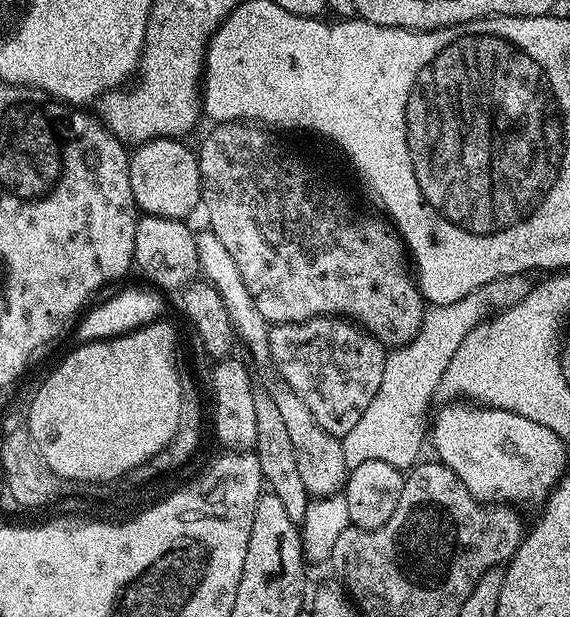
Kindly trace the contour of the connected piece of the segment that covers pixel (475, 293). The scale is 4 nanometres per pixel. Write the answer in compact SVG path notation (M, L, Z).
M511 275L498 277L494 281L486 281L486 285L478 285L466 297L458 301L450 301L450 305L429 306L422 317L422 325L418 333L405 347L393 347L386 357L386 369L382 369L382 385L378 385L378 393L374 393L374 401L366 405L366 413L358 420L358 425L350 429L342 437L344 456L349 469L362 465L362 461L386 461L386 465L394 465L399 471L407 472L416 466L421 458L420 450L426 447L426 432L430 427L430 411L428 406L432 398L437 398L442 373L446 373L446 365L450 365L450 357L458 353L468 343L468 335L480 323L485 323L494 315L518 305L526 293L530 293L533 280L528 275Z

